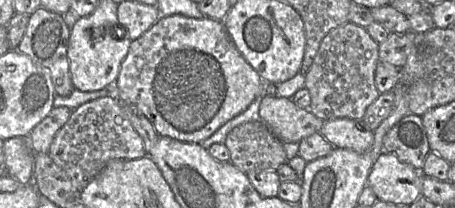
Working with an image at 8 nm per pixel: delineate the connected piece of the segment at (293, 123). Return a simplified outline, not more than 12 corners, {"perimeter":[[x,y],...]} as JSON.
{"perimeter":[[265,96],[259,116],[283,142],[320,133],[324,121],[291,98]]}

